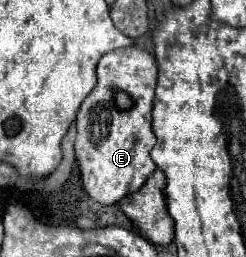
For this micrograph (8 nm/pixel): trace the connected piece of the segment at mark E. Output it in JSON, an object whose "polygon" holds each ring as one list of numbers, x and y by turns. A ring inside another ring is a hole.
{"polygon":[[138,45,114,49,98,63,98,83,78,111,74,149,82,187,102,205,118,203,124,195,134,193,156,169,150,159,150,149,156,145,156,137,150,129,156,81,158,67,154,55],[120,93,126,95,124,103,116,101]]}

